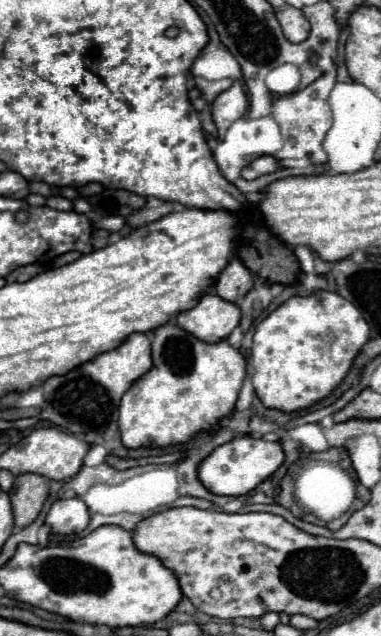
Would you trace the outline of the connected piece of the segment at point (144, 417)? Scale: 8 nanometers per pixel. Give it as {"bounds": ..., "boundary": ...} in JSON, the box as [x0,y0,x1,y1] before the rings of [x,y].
{"bounds":[120,322,246,448],"boundary":[[[166,322],[154,330],[152,340],[152,360],[154,366],[150,372],[140,376],[120,402],[120,434],[126,448],[140,446],[172,446],[190,440],[194,434],[206,428],[216,428],[218,420],[234,410],[238,392],[246,376],[246,358],[244,354],[230,346],[228,340],[218,340],[214,344],[202,342],[190,332],[182,330],[176,322]]]}

